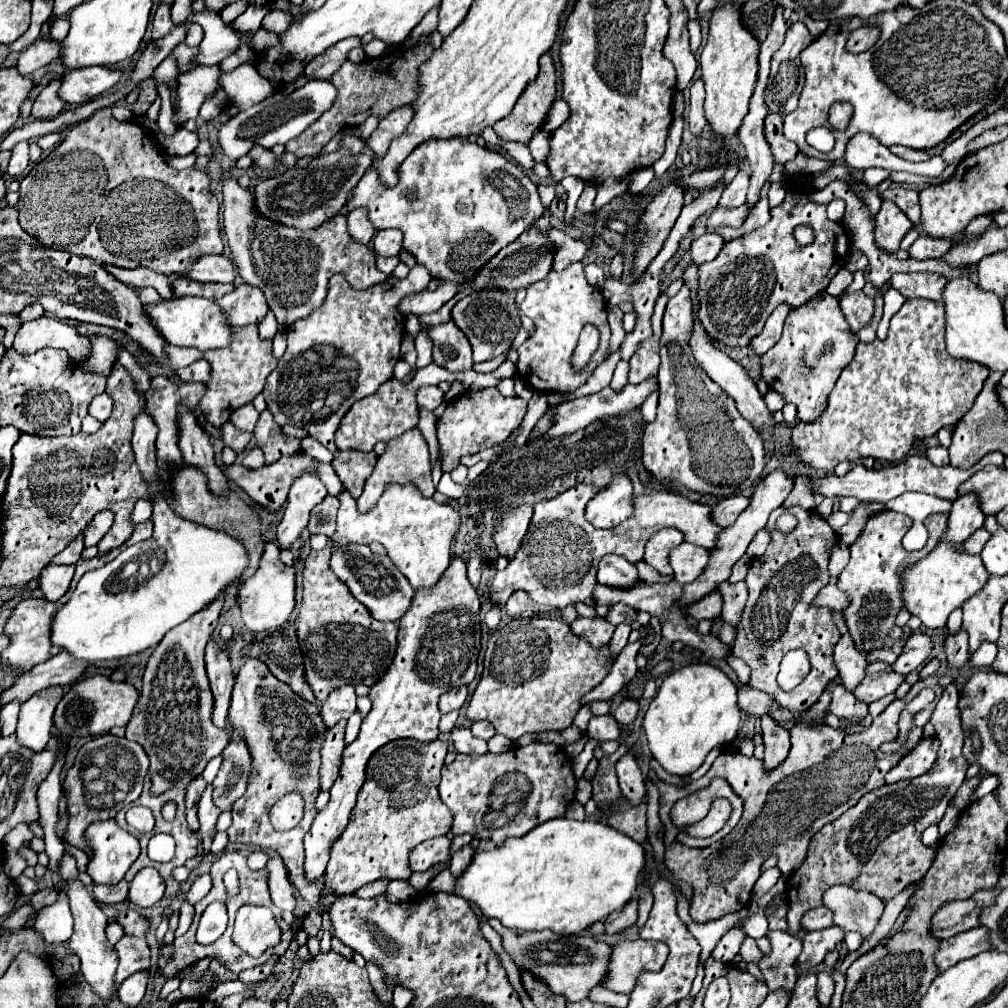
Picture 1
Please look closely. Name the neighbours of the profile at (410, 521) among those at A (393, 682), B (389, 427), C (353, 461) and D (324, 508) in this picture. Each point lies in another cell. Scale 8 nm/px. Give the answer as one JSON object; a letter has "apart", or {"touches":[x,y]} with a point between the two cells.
{"A":{"touches":[438,579]},"B":"apart","C":{"touches":[350,493]},"D":{"touches":[336,515]}}

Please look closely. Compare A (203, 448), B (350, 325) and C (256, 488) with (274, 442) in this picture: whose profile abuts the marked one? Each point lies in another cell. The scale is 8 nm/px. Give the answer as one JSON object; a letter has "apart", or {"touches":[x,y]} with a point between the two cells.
{"A":"apart","B":{"touches":[274,417]},"C":{"touches":[283,457]}}

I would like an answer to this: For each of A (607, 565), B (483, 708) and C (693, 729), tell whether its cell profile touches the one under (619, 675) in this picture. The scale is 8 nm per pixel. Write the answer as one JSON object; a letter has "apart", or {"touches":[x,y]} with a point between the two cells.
{"A":"apart","B":{"touches":[598,685]},"C":"apart"}

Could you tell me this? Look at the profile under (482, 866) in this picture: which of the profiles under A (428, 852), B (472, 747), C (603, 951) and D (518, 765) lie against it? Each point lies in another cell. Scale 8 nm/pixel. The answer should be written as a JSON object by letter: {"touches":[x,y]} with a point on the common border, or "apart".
{"A":"apart","B":"apart","C":{"touches":[530,931]},"D":{"touches":[530,830]}}

